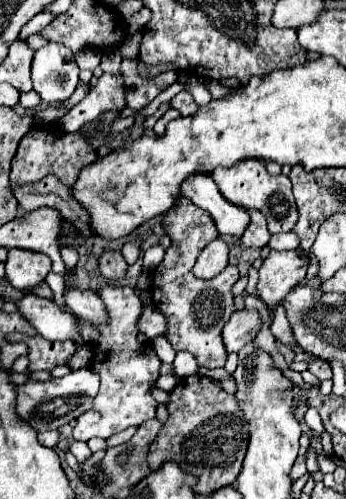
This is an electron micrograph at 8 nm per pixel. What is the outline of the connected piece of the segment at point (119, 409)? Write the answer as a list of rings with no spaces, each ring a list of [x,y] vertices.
[[[104,286],[100,298],[110,314],[110,324],[100,328],[100,342],[94,346],[92,366],[100,374],[100,390],[92,410],[84,412],[78,418],[78,424],[72,432],[74,440],[88,442],[90,438],[110,438],[130,426],[140,426],[146,420],[156,416],[158,402],[150,396],[150,386],[160,376],[160,358],[150,348],[148,342],[138,338],[136,320],[142,314],[142,302],[136,296],[134,288],[128,286]]]

